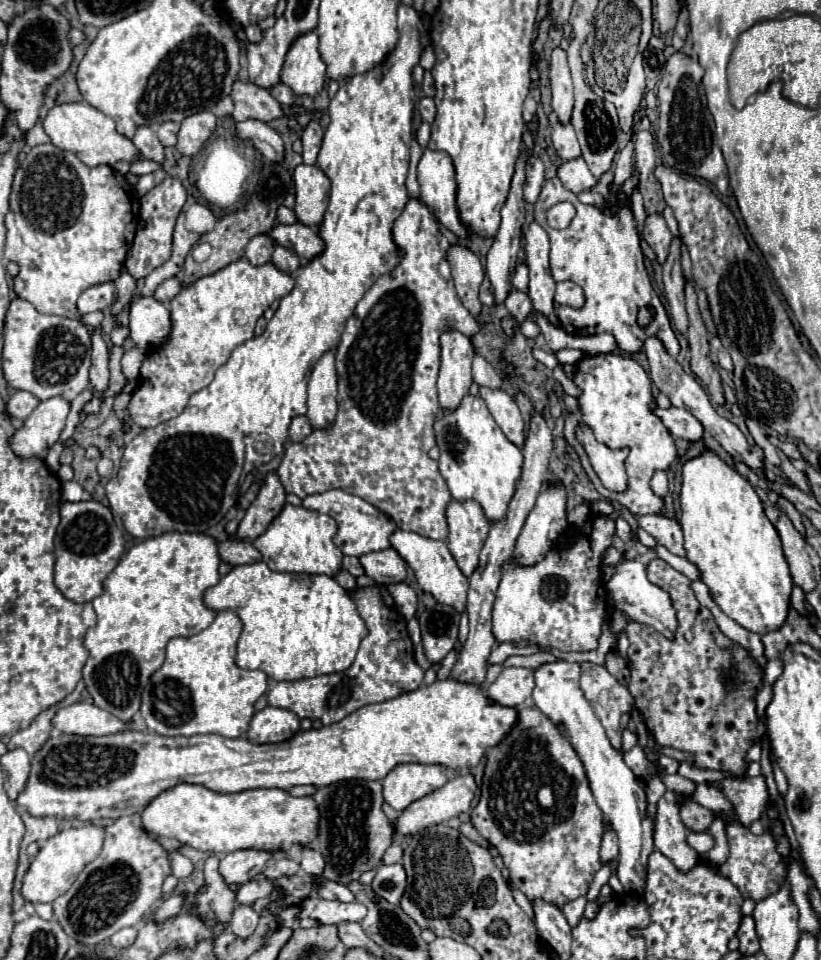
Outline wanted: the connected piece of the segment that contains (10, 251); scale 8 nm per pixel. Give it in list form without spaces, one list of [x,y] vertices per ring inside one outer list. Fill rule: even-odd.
[[[51,143],[33,147],[15,173],[11,209],[5,217],[5,257],[19,265],[19,273],[13,279],[17,297],[33,303],[39,313],[79,319],[77,297],[87,287],[115,281],[121,275],[127,251],[137,231],[137,223],[139,197],[121,173],[115,175],[115,171],[105,165],[87,167],[77,159],[77,155],[61,151]]]

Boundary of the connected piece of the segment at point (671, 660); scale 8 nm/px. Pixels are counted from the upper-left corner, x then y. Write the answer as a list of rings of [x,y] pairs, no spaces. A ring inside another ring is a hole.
[[[655,559],[647,565],[647,577],[651,583],[659,585],[663,591],[671,595],[673,607],[677,611],[679,627],[675,639],[665,639],[649,625],[641,625],[637,621],[629,623],[627,637],[629,649],[627,657],[631,661],[631,683],[629,691],[635,697],[635,705],[641,711],[647,729],[655,735],[655,741],[663,747],[675,747],[681,751],[691,751],[695,755],[695,767],[699,769],[719,769],[729,771],[735,777],[741,777],[747,769],[745,753],[755,743],[755,693],[763,679],[763,669],[749,657],[749,653],[729,641],[713,621],[711,613],[701,607],[689,587],[689,579],[675,571],[661,559]]]

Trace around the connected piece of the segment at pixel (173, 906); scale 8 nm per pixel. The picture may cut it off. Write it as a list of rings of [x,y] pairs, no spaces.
[[[171,895],[167,901],[161,901],[161,903],[157,903],[157,907],[155,907],[155,921],[165,921],[165,919],[169,919],[169,917],[173,917],[173,915],[177,915],[179,913],[179,909],[181,909],[181,905],[183,905],[183,897],[179,897],[179,895]]]

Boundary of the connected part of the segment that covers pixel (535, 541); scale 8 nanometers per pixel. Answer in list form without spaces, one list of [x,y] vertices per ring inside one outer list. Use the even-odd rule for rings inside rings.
[[[547,483],[547,487],[539,493],[535,507],[531,509],[521,535],[515,545],[515,559],[521,565],[533,565],[545,557],[545,553],[557,543],[559,535],[567,529],[567,489],[561,483]]]

